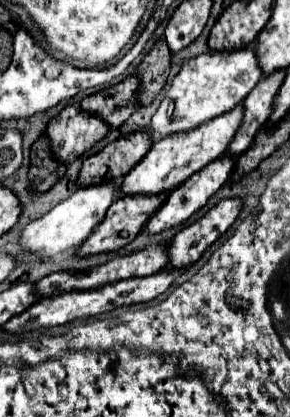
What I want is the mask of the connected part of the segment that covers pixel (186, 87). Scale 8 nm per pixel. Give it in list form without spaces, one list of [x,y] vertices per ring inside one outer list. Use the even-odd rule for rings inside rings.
[[[240,49],[230,53],[202,53],[182,65],[180,73],[172,79],[172,85],[166,93],[166,99],[160,103],[158,111],[150,121],[150,135],[166,137],[174,133],[186,133],[226,111],[232,111],[242,99],[254,89],[262,73],[252,49]],[[168,103],[174,103],[174,109],[168,113]]]

